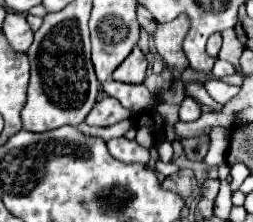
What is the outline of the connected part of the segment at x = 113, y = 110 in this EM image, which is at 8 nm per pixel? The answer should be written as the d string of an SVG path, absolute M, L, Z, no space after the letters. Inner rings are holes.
M104 97L104 99L100 99L94 105L92 113L88 113L86 123L88 125L98 125L98 127L108 127L108 125L114 125L118 121L128 119L130 115L132 115L132 111L128 111L126 107L122 107L118 99Z

